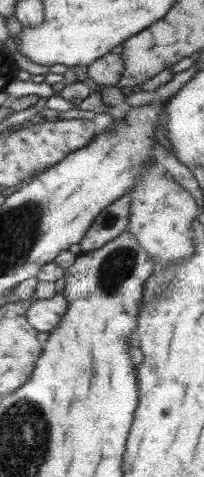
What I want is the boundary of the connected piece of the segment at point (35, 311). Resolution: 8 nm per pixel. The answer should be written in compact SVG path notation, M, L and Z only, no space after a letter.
M55 294L51 299L37 299L26 315L27 321L37 332L51 334L57 324L61 324L67 308L66 297L62 294Z

